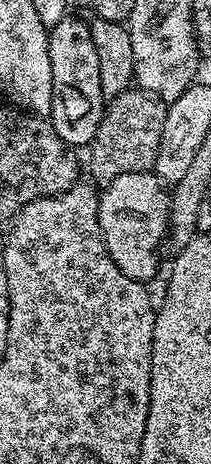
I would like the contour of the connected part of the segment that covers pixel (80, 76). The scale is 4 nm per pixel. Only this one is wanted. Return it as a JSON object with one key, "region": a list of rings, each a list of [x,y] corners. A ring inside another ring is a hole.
{"region":[[[64,17],[47,36],[49,61],[53,65],[53,101],[49,122],[72,149],[86,148],[103,120],[105,100],[101,93],[101,65],[93,45],[90,26],[79,19]]]}

